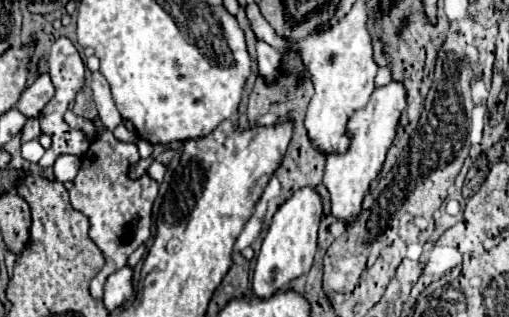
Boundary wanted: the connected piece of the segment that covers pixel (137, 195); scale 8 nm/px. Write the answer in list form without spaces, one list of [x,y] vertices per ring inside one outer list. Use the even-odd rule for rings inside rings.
[[[99,116],[93,118],[93,124],[97,128],[97,136],[91,142],[87,154],[81,158],[81,170],[73,180],[75,186],[69,190],[69,196],[71,206],[89,218],[89,236],[105,256],[105,266],[91,280],[91,296],[101,300],[107,276],[123,268],[127,258],[151,236],[151,208],[157,196],[157,182],[149,174],[131,180],[127,176],[127,170],[131,164],[139,162],[137,146],[131,142],[117,140],[113,132],[103,126]]]

